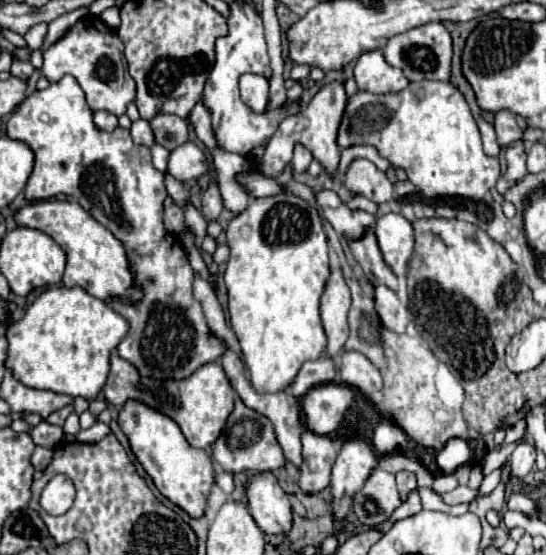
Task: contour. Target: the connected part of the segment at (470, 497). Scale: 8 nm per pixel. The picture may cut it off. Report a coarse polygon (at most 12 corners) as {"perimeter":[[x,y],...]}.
{"perimeter":[[458,485],[444,493],[448,505],[470,503],[480,495],[478,489]]}

